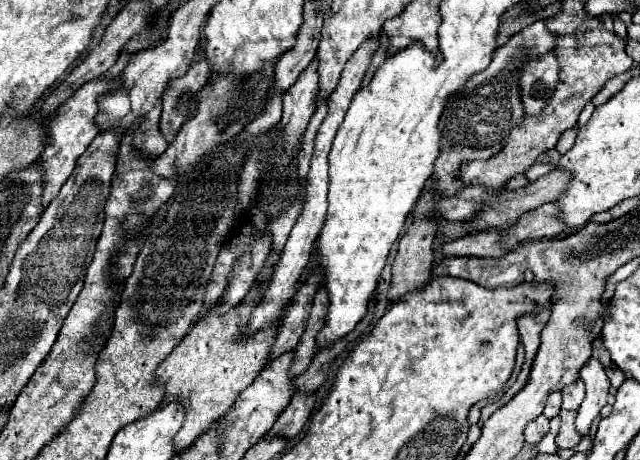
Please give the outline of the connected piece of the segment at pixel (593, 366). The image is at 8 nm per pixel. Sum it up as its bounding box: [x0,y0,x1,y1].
[574,357,610,437]

